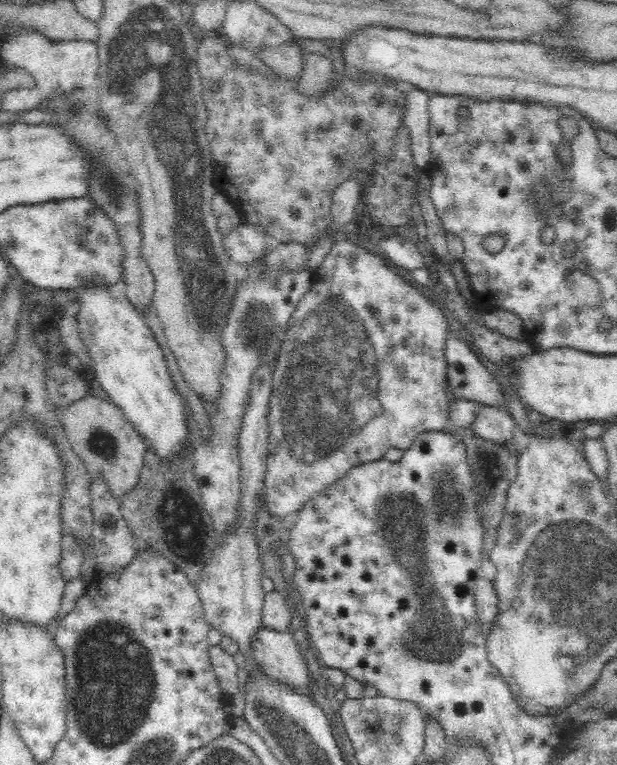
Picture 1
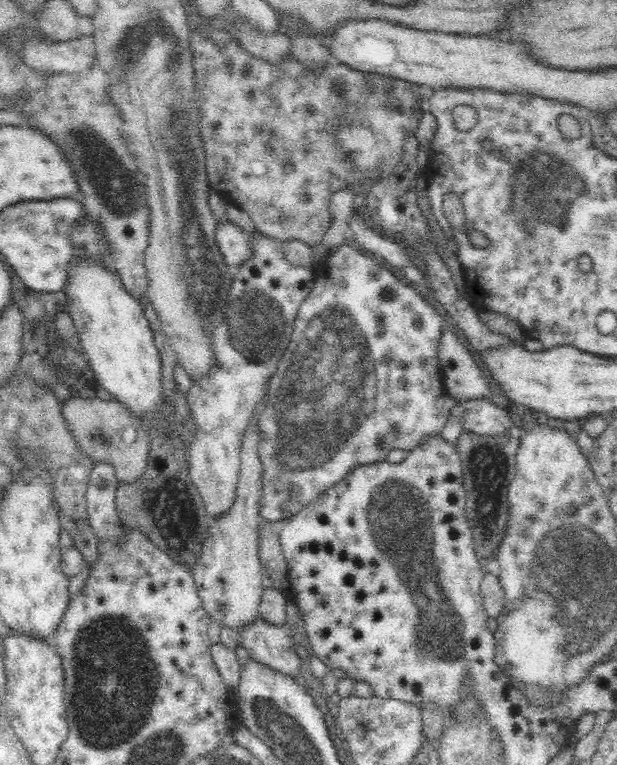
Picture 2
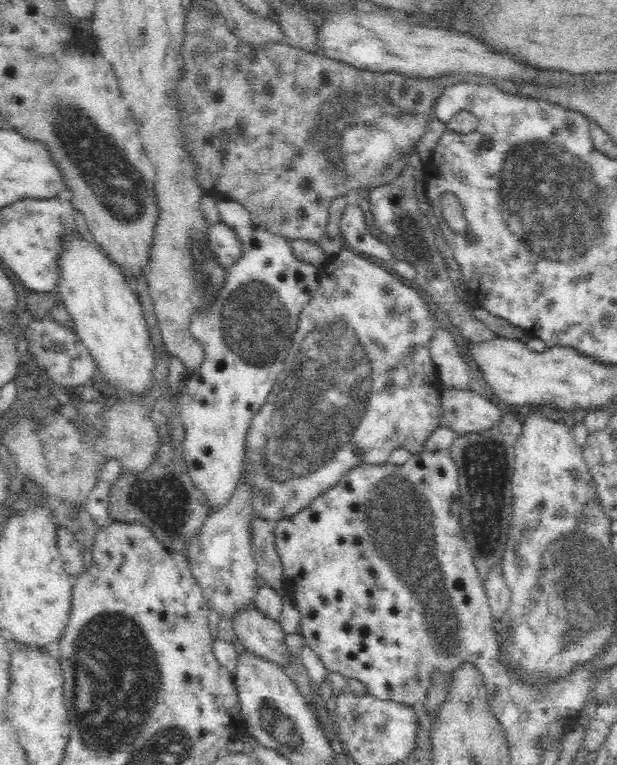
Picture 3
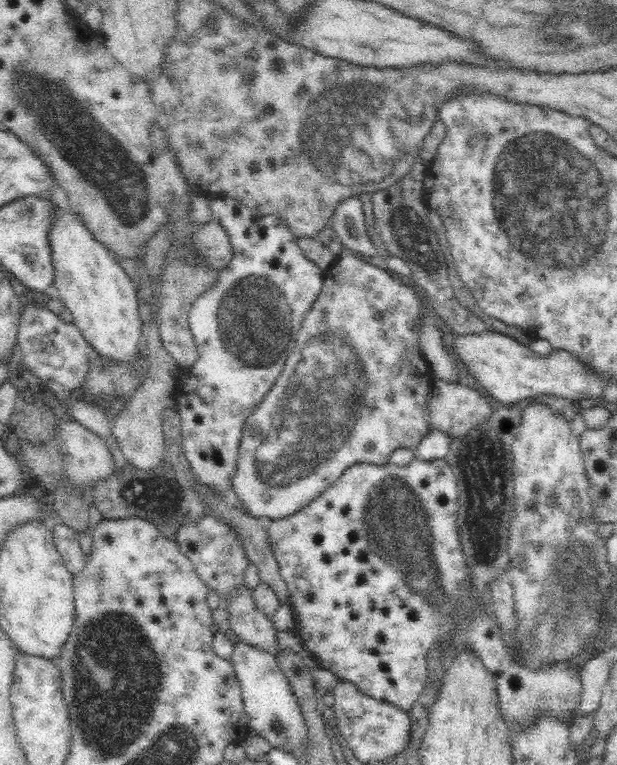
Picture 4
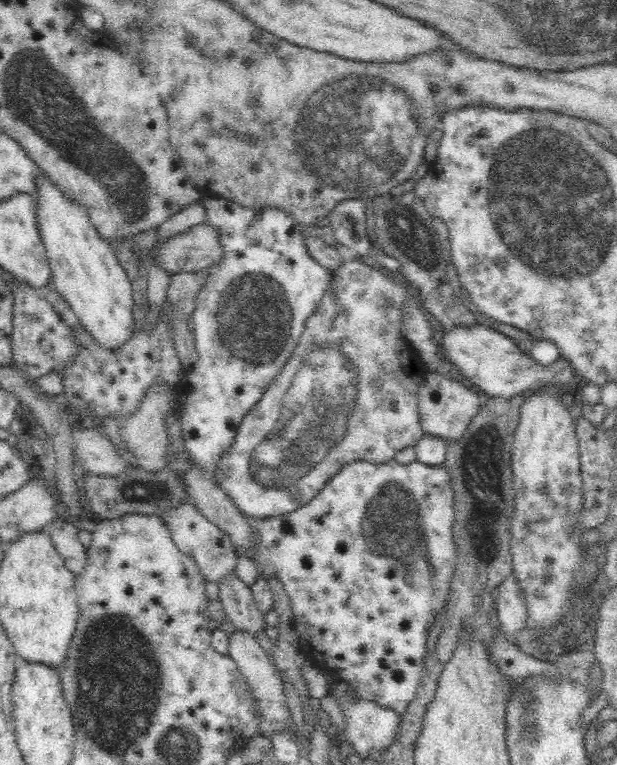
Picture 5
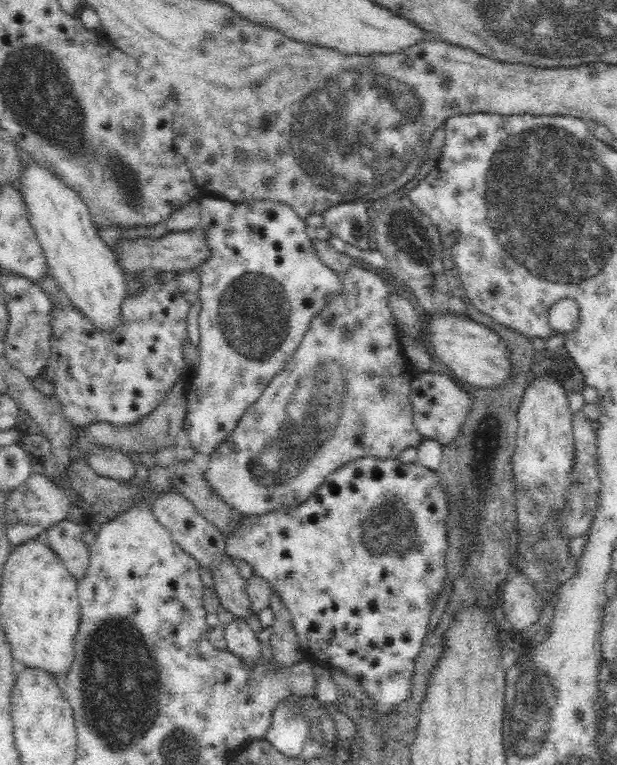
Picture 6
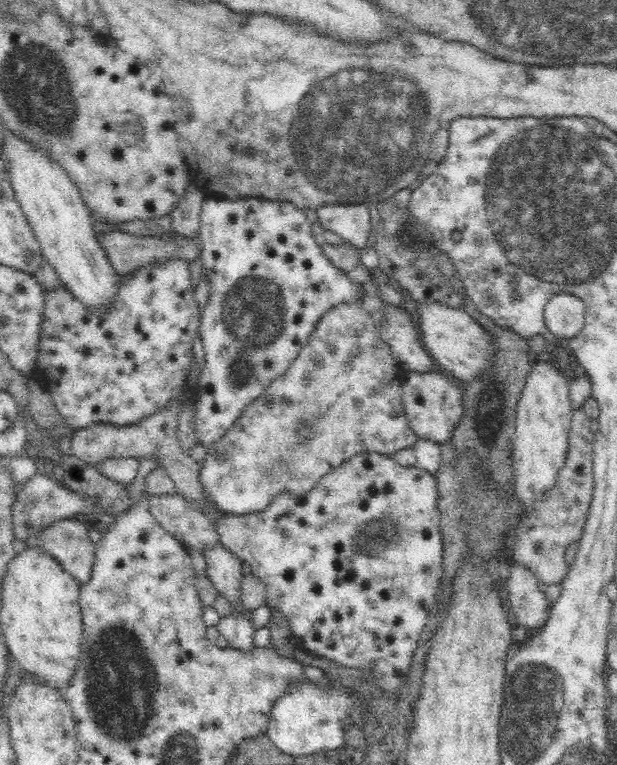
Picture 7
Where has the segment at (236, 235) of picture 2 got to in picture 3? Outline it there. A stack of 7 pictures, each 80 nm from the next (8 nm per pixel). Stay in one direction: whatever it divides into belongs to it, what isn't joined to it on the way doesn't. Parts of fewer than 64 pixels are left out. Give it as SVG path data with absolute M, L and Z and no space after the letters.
M217 223L207 227L204 243L214 252L216 262L225 269L239 258L238 241L226 224Z

